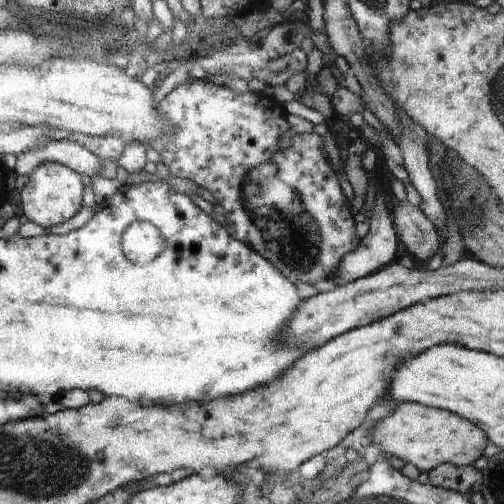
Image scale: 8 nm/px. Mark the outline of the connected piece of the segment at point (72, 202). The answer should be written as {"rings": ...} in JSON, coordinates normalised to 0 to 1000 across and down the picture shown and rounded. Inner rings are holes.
{"rings":[[[85,321],[56,347],[56,359],[40,381],[38,427],[46,437],[71,440],[95,456],[107,444],[139,437],[159,417],[163,377],[163,357],[149,337],[119,323]]]}

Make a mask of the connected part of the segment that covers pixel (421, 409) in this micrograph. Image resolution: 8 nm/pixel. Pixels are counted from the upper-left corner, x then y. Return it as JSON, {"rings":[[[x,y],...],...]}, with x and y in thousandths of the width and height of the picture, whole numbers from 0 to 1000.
{"rings":[[[813,796],[782,800],[778,812],[738,843],[732,867],[736,883],[750,889],[768,913],[790,909],[794,917],[812,917],[829,933],[851,938],[877,919],[915,927],[940,923],[968,879],[966,861],[938,837],[885,812]]]}

